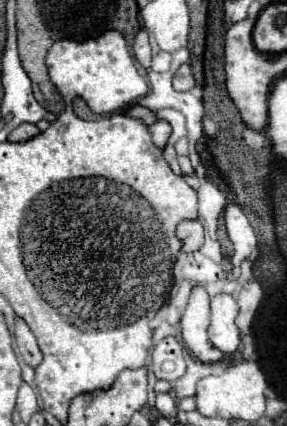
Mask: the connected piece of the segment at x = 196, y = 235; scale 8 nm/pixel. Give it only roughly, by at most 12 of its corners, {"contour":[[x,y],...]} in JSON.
{"contour":[[199,220],[177,226],[177,238],[185,252],[199,250],[203,226]]}

